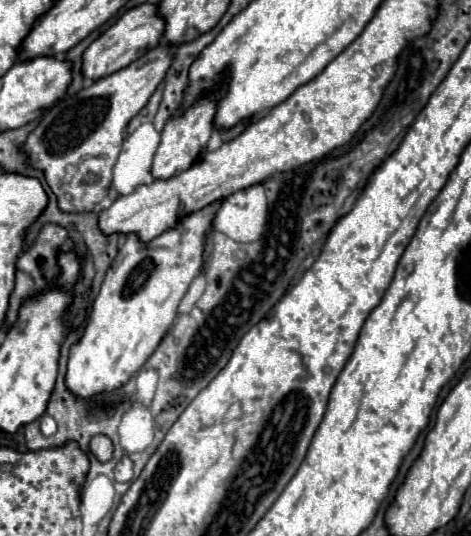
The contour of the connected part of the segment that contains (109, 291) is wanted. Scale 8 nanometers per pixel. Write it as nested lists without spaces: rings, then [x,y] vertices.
[[[214,201],[182,217],[150,243],[142,243],[136,233],[126,237],[92,305],[84,335],[70,349],[66,387],[74,395],[92,397],[122,387],[158,349],[178,315],[178,305],[190,283],[202,273],[206,235],[212,229],[220,205],[222,201]]]

